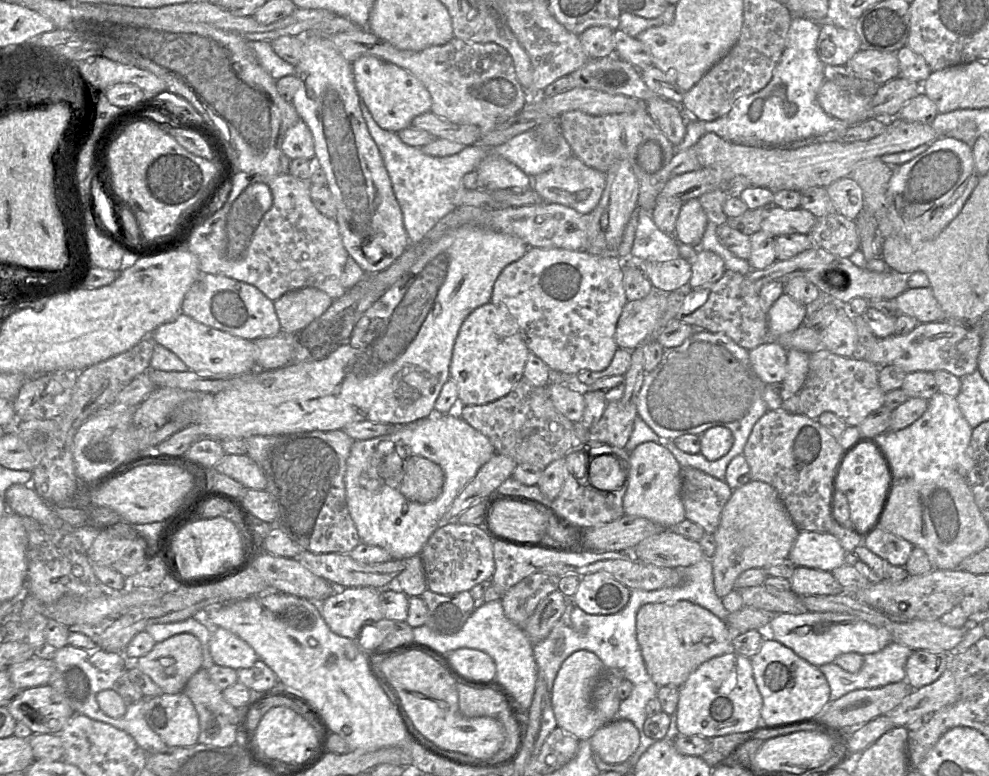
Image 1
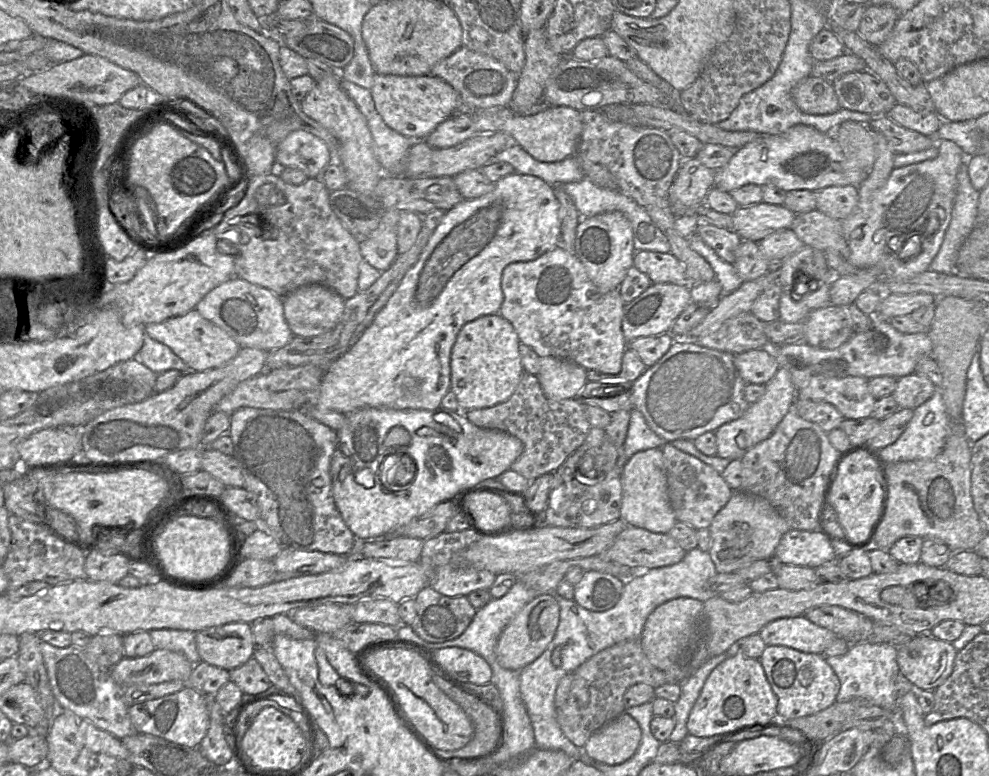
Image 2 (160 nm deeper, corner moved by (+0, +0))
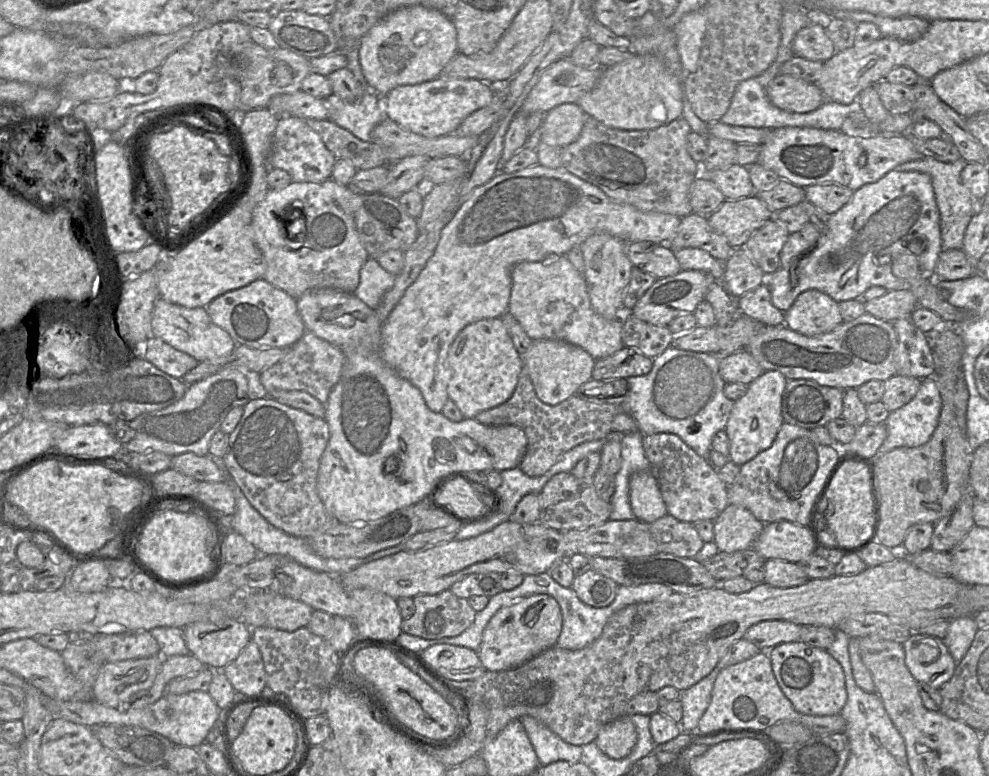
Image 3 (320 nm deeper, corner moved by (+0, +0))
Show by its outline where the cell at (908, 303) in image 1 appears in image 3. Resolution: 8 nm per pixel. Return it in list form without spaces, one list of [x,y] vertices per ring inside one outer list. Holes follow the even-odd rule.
[[[909,289],[887,291],[883,296],[864,302],[865,311],[878,319],[894,322],[903,317],[910,317],[911,312],[918,307],[917,298]]]

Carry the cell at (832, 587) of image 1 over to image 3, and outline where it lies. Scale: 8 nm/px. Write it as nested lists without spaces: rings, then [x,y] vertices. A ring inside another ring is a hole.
[[[781,559],[764,561],[764,582],[777,588],[793,588],[809,580],[801,564]]]

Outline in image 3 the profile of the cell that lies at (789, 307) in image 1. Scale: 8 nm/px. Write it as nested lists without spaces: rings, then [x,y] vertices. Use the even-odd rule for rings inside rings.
[[[897,168],[888,172],[877,182],[862,186],[850,201],[828,220],[828,226],[821,232],[816,247],[800,255],[789,270],[779,268],[768,276],[766,283],[770,287],[773,305],[786,313],[800,294],[807,290],[818,290],[827,294],[837,303],[862,299],[864,292],[872,286],[880,286],[887,291],[908,289],[905,280],[893,275],[892,264],[901,254],[912,251],[919,260],[921,276],[934,280],[934,269],[942,251],[940,212],[937,207],[931,177],[916,171],[904,172]]]

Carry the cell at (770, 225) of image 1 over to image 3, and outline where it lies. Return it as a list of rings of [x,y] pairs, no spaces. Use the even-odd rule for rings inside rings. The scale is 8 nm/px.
[[[754,194],[743,199],[726,200],[708,217],[708,222],[715,232],[727,239],[733,249],[737,249],[744,248],[752,234],[773,217],[774,213]]]

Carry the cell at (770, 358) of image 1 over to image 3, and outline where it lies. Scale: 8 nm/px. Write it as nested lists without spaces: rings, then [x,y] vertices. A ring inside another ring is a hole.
[[[747,350],[719,358],[719,372],[726,383],[749,385],[764,372]]]

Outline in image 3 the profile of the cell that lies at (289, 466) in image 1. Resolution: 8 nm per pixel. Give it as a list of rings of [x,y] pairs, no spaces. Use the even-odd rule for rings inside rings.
[[[269,396],[254,398],[244,406],[243,415],[228,438],[222,463],[229,480],[242,490],[250,504],[270,524],[287,534],[312,538],[337,521],[328,514],[317,492],[320,460],[330,438],[329,426],[324,418],[282,404]]]

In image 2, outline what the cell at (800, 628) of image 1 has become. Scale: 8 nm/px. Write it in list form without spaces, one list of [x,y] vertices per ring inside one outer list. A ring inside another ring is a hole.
[[[805,616],[776,619],[765,625],[759,635],[766,646],[785,646],[804,653],[822,655],[825,648],[839,637]]]

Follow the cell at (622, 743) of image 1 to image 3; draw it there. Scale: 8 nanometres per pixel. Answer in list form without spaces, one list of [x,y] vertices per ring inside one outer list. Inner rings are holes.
[[[625,714],[604,725],[594,742],[608,757],[623,759],[632,752],[637,740],[636,727],[630,716]]]

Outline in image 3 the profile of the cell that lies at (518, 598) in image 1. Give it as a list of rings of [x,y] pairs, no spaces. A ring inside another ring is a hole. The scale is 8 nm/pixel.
[[[661,552],[642,557],[604,558],[595,556],[590,558],[593,570],[612,579],[618,585],[636,586],[658,583],[679,594],[689,594],[719,585],[719,582],[711,576],[703,564],[694,558],[682,558]]]

